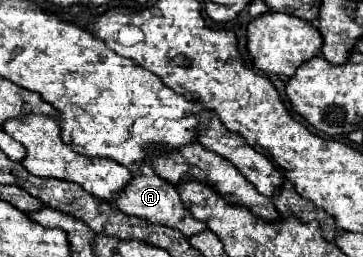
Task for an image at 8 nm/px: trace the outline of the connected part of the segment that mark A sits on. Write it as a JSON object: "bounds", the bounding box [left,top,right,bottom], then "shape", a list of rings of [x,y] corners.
{"bounds":[116,161,206,239],"shape":[[[146,161],[146,165],[142,165],[142,173],[140,173],[140,175],[134,175],[134,181],[130,183],[130,189],[126,189],[126,193],[122,193],[122,197],[118,197],[116,205],[118,205],[118,209],[122,209],[126,215],[140,217],[140,219],[144,219],[144,221],[148,221],[148,223],[160,223],[160,225],[174,227],[174,229],[182,231],[188,239],[190,239],[192,235],[196,235],[196,233],[206,231],[206,225],[202,225],[202,221],[198,221],[198,219],[194,219],[194,217],[190,215],[190,211],[184,207],[176,185],[172,185],[172,183],[168,183],[166,179],[158,177],[148,161]]]}

